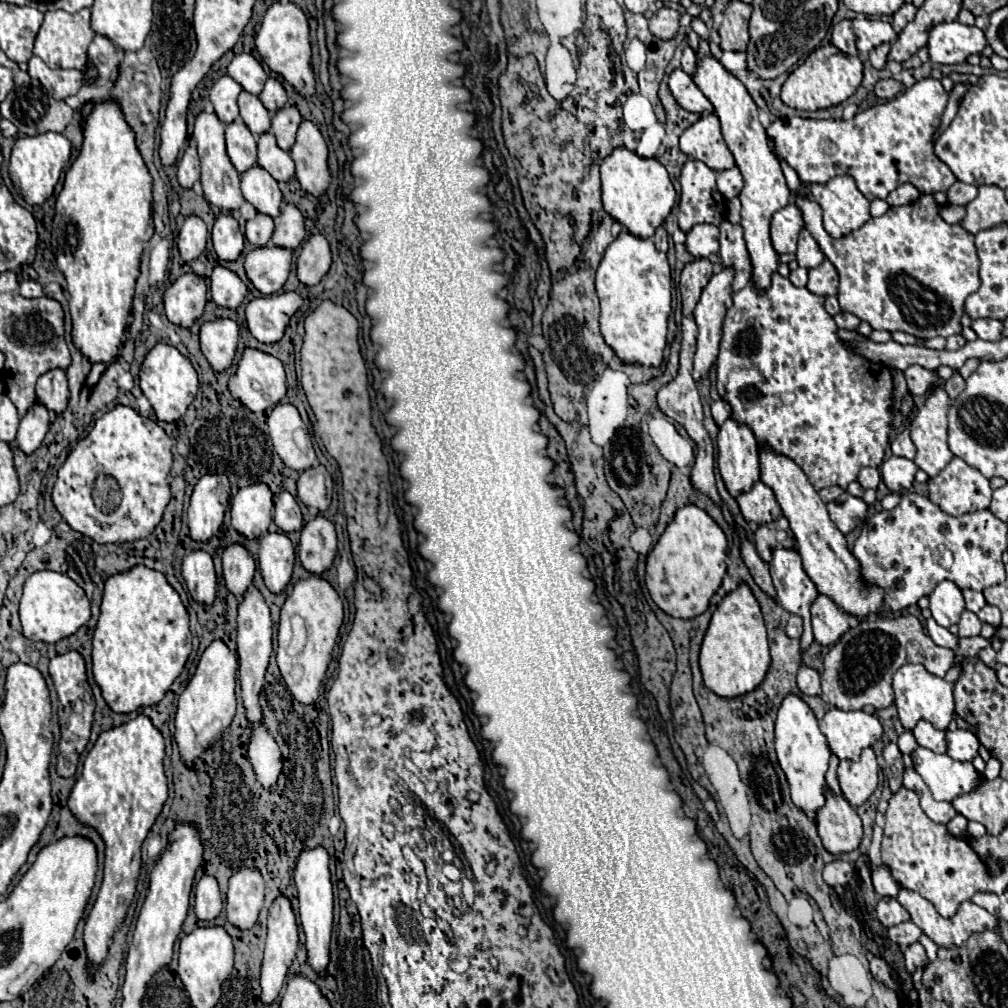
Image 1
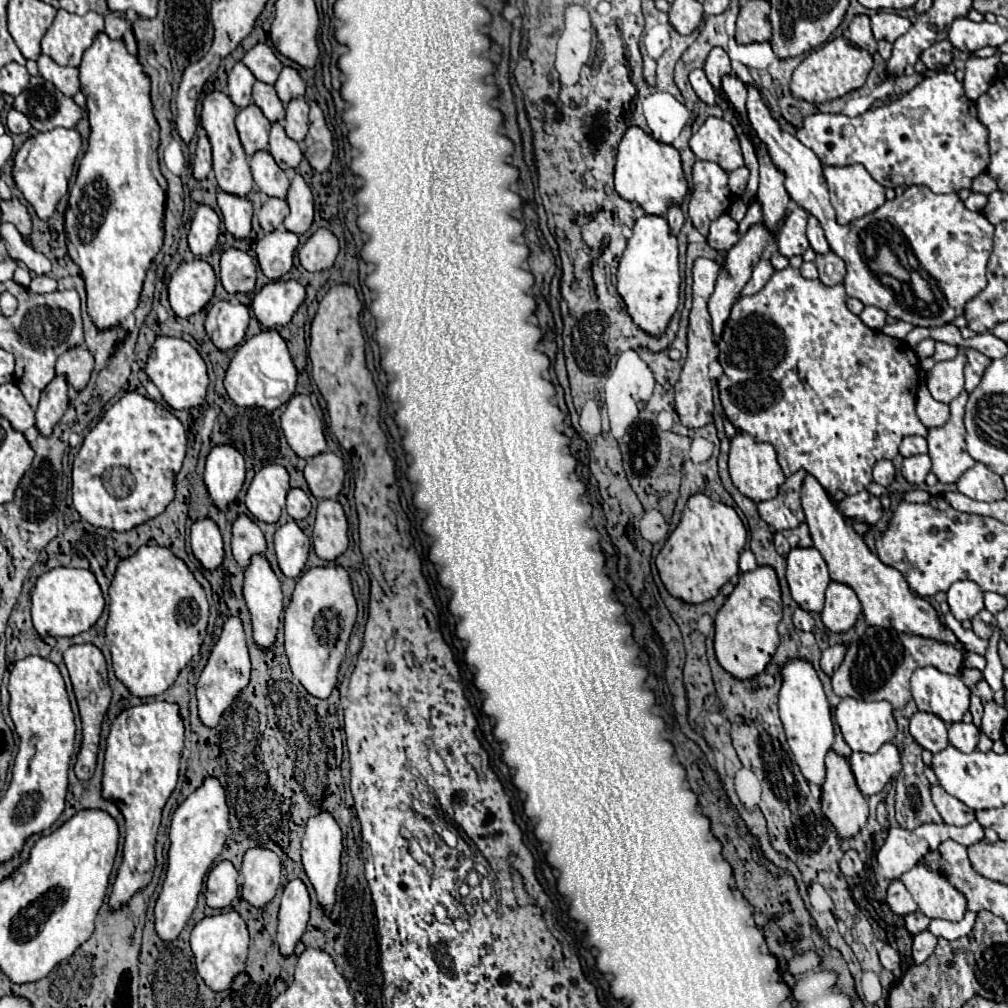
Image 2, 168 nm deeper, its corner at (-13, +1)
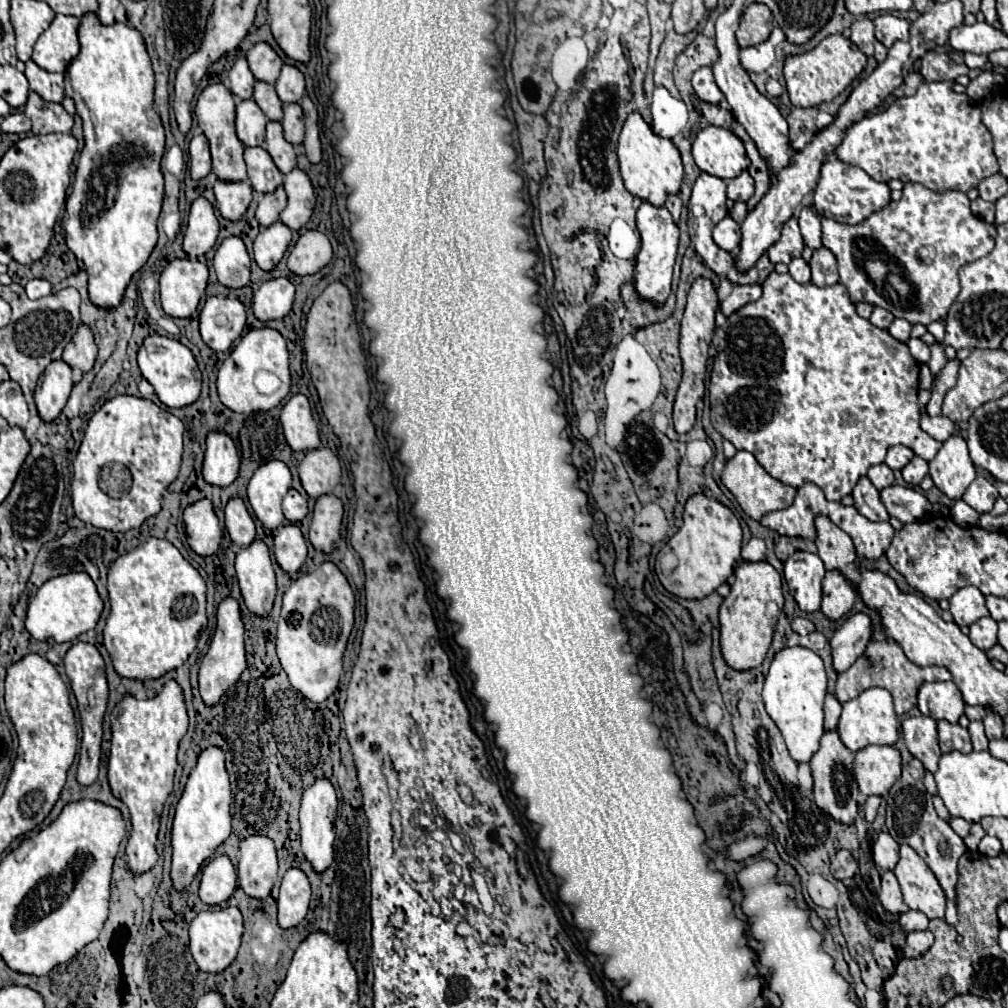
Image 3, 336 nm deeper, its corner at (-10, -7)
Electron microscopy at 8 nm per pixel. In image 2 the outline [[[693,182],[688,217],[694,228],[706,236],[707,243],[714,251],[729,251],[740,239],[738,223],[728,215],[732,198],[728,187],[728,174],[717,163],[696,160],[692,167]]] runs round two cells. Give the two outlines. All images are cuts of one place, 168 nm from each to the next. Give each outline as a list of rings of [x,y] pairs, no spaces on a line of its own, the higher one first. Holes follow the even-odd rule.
[[[696,160],[692,167],[693,182],[688,217],[701,235],[707,236],[711,222],[730,209],[732,198],[728,174],[717,163]]]
[[[724,213],[711,222],[710,231],[706,237],[707,243],[714,251],[728,252],[739,242],[738,223],[728,213]]]

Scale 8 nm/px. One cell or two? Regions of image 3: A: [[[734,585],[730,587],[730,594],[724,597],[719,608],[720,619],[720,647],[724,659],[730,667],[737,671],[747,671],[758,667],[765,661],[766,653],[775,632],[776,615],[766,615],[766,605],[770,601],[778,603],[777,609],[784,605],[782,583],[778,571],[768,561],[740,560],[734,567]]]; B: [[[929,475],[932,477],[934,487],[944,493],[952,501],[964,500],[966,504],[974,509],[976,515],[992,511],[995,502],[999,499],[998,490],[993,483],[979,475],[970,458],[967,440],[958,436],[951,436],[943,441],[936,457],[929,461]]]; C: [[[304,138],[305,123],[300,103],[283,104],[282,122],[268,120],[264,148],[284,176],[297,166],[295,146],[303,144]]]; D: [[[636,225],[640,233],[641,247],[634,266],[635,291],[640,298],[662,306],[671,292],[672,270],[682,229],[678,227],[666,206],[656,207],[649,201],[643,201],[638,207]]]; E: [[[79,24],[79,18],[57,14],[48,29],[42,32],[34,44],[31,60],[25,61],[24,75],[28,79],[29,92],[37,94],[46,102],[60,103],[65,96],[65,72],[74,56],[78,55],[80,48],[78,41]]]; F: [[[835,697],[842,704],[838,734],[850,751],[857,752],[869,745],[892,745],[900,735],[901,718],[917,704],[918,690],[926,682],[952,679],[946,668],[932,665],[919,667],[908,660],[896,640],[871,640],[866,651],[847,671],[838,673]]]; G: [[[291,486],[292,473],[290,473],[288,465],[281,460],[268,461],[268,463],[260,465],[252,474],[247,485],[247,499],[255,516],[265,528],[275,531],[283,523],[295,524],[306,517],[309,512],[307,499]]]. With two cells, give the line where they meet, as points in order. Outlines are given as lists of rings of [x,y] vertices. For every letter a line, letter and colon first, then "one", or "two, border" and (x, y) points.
A: one
B: two, border (978, 473), (966, 487), (961, 496), (962, 499)
C: two, border (282, 122), (282, 134), (294, 146)
D: one
E: two, border (31, 60), (46, 70), (64, 73)
F: two, border (842, 704), (866, 688), (879, 686), (885, 688), (891, 694), (893, 707), (901, 717)
G: two, border (291, 488), (280, 503), (282, 514), (286, 521)

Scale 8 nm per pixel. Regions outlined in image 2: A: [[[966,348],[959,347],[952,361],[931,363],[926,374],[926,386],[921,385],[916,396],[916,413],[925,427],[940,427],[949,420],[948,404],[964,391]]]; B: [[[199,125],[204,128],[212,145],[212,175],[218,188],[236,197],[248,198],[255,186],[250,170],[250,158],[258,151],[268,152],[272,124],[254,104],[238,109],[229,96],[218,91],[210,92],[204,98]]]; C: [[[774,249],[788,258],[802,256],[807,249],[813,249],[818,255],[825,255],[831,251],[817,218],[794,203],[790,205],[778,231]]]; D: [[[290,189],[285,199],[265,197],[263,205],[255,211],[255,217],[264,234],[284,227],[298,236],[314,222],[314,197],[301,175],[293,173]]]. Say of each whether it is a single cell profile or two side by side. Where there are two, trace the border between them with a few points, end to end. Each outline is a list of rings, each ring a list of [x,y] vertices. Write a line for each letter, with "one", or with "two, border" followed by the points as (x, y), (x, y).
A: two, border (926, 386), (928, 392), (938, 402), (945, 402), (947, 404)
B: two, border (238, 109), (234, 118), (234, 124), (241, 148), (249, 158)
C: two, border (810, 215), (807, 218), (805, 228), (805, 235), (810, 248)
D: two, border (284, 199), (289, 212), (281, 223), (283, 226)

